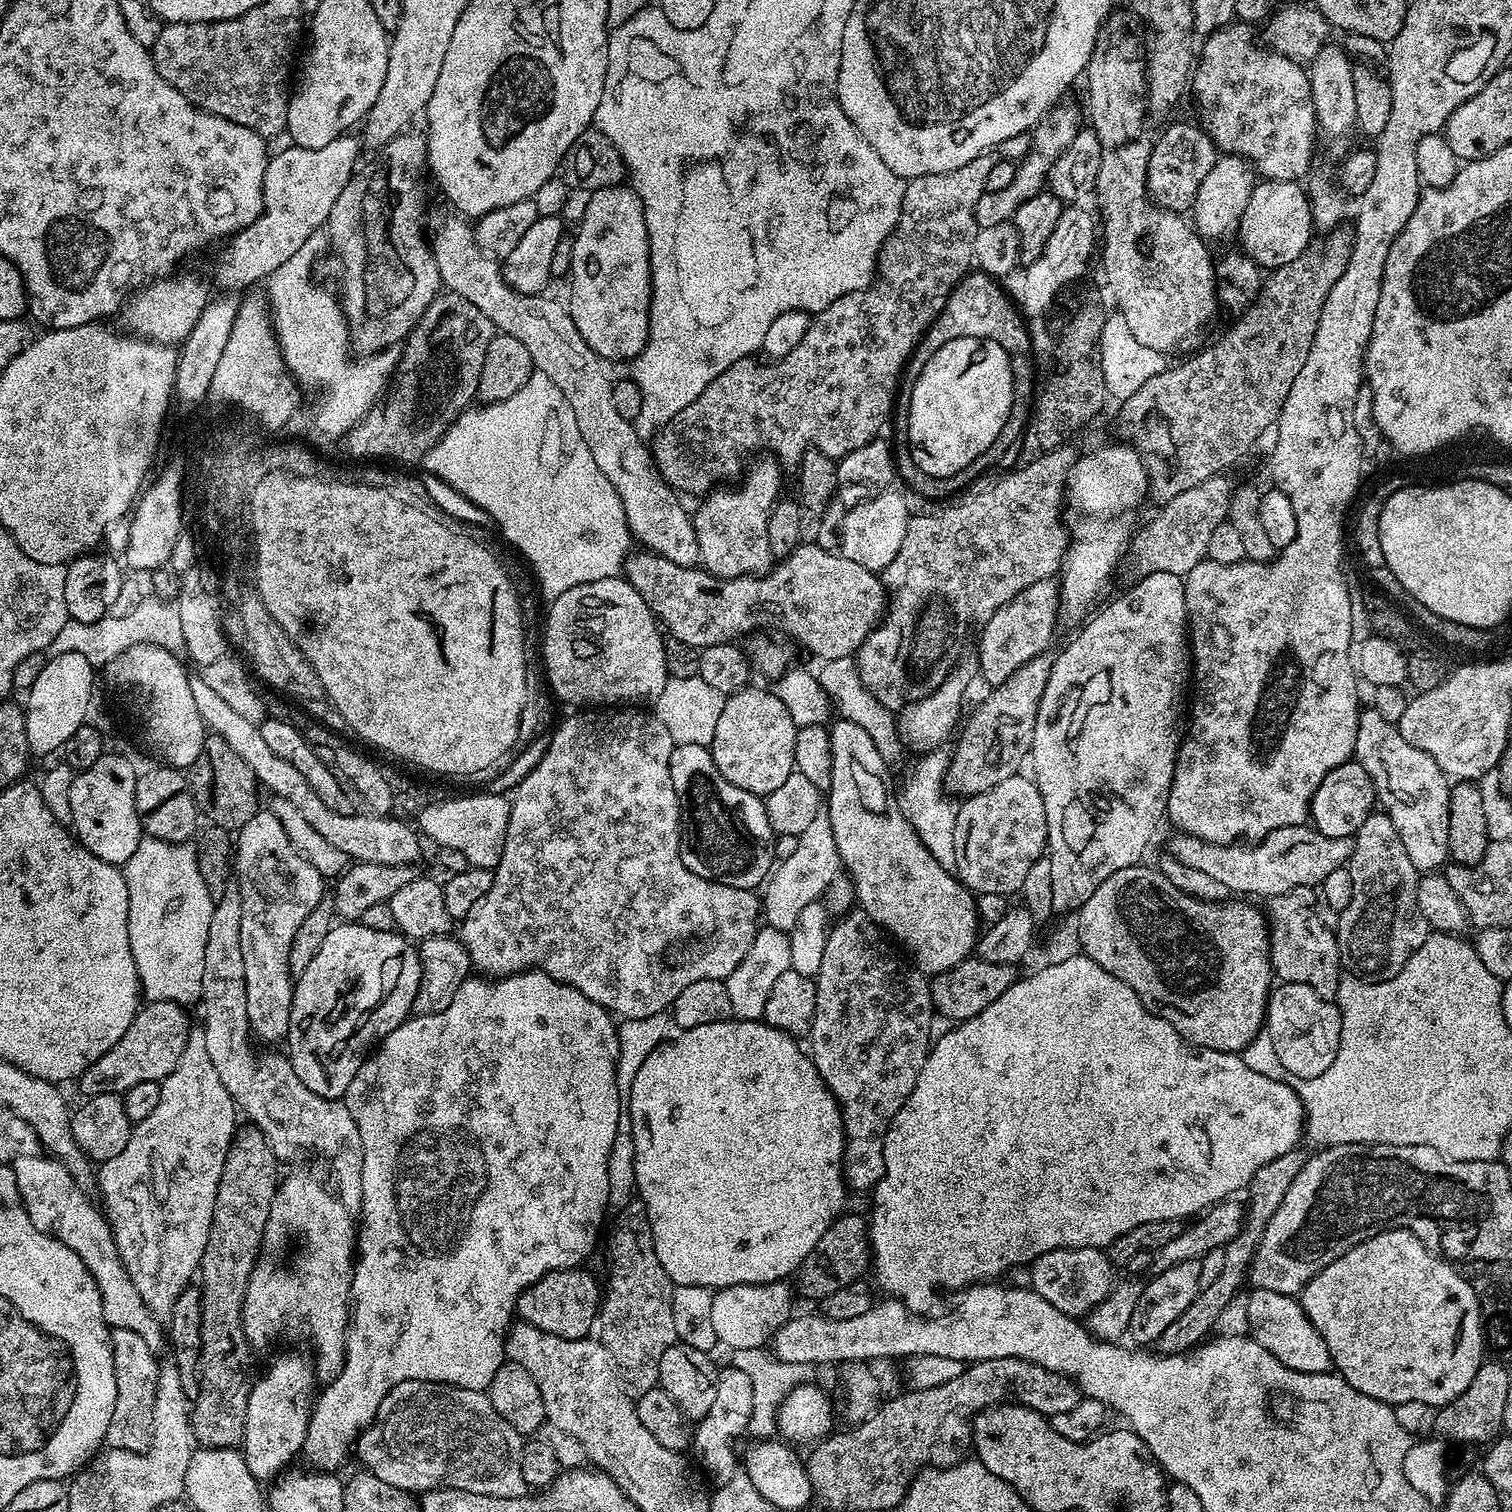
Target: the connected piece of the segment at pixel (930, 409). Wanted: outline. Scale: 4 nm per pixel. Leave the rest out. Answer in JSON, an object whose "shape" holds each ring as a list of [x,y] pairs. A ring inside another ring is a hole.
{"shape":[[[954,338],[950,342],[946,342],[946,346],[942,346],[942,350],[938,350],[938,354],[934,354],[934,358],[930,358],[930,362],[926,362],[922,374],[918,374],[918,382],[914,382],[914,394],[910,398],[908,448],[912,451],[912,457],[916,465],[929,478],[944,478],[940,476],[959,477],[964,468],[970,466],[974,462],[974,458],[978,458],[978,454],[982,454],[986,450],[986,446],[990,446],[990,442],[994,442],[994,438],[998,438],[998,434],[1004,423],[1008,421],[1008,415],[1012,409],[1012,389],[1012,359],[1008,357],[1005,348],[998,346],[998,342],[986,338]]]}

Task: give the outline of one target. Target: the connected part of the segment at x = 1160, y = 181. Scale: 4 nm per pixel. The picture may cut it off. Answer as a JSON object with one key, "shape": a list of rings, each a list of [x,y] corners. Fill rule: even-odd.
{"shape":[[[1172,124],[1160,137],[1155,137],[1152,145],[1152,153],[1148,159],[1148,194],[1155,203],[1162,208],[1175,210],[1184,214],[1193,207],[1195,195],[1198,194],[1199,186],[1202,185],[1203,178],[1206,177],[1215,165],[1218,157],[1218,149],[1215,141],[1208,136],[1203,127],[1196,124]]]}

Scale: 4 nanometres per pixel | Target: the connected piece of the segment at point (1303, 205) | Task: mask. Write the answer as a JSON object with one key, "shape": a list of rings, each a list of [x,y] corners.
{"shape":[[[1261,179],[1255,185],[1250,194],[1249,202],[1242,212],[1242,218],[1238,225],[1240,232],[1240,244],[1244,255],[1248,256],[1254,263],[1260,265],[1261,269],[1271,270],[1286,266],[1286,262],[1294,262],[1313,243],[1312,232],[1312,202],[1307,191],[1300,189],[1301,185],[1294,180],[1270,180]]]}

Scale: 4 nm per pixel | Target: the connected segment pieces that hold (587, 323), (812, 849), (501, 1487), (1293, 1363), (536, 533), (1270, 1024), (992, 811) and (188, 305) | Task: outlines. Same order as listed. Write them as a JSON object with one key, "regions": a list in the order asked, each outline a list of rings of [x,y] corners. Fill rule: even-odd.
{"regions":[[[[631,187],[602,188],[591,193],[592,198],[584,208],[576,241],[571,241],[572,301],[566,307],[572,313],[578,334],[605,362],[625,360],[631,362],[644,349],[648,341],[648,311],[652,302],[652,263],[648,261],[648,231],[644,207]]],[[[827,807],[820,808],[813,821],[798,838],[797,849],[794,850],[793,856],[779,861],[762,892],[762,914],[765,923],[786,933],[794,929],[798,916],[805,906],[823,897],[842,868]]],[[[407,1380],[398,1382],[398,1386],[394,1386],[394,1390],[390,1390],[390,1394],[386,1394],[386,1398],[382,1398],[382,1402],[378,1406],[378,1414],[356,1438],[354,1456],[364,1463],[361,1465],[367,1471],[382,1478],[382,1482],[390,1482],[390,1486],[398,1486],[403,1492],[423,1494],[435,1488],[453,1488],[454,1490],[470,1490],[470,1494],[486,1494],[494,1498],[518,1498],[529,1495],[530,1492],[526,1478],[522,1478],[522,1466],[520,1465],[524,1441],[525,1437],[521,1436],[518,1430],[514,1430],[514,1426],[510,1426],[510,1422],[506,1422],[506,1418],[502,1418],[502,1414],[498,1414],[498,1410],[494,1410],[487,1391],[466,1390],[458,1387],[457,1384],[439,1384],[429,1380]]],[[[1255,1288],[1246,1302],[1249,1335],[1274,1358],[1300,1373],[1322,1373],[1331,1369],[1332,1359],[1325,1339],[1314,1329],[1308,1315],[1295,1297]]],[[[527,381],[526,386],[518,390],[518,394],[480,406],[484,408],[476,407],[469,407],[445,427],[440,440],[424,453],[423,467],[428,467],[438,479],[445,480],[454,491],[461,492],[470,503],[477,504],[486,515],[492,516],[493,522],[500,527],[501,534],[513,544],[511,547],[521,557],[524,555],[528,559],[527,567],[530,572],[532,567],[541,590],[548,598],[566,594],[566,590],[582,586],[582,582],[598,582],[602,578],[620,576],[625,561],[633,551],[634,537],[628,528],[622,498],[610,478],[592,478],[592,472],[588,472],[586,476],[590,490],[580,490],[584,486],[584,480],[576,488],[576,478],[574,482],[570,482],[574,488],[570,488],[568,492],[568,486],[560,486],[560,482],[550,478],[544,478],[544,482],[540,482],[540,488],[536,486],[538,474],[534,472],[538,470],[538,460],[544,460],[542,464],[550,464],[550,468],[544,466],[544,470],[548,470],[544,476],[550,476],[550,470],[562,468],[558,468],[558,460],[548,460],[548,456],[544,456],[544,404],[532,404],[532,384]],[[592,480],[598,480],[596,486],[600,488],[594,492],[594,500]]],[[[1277,983],[1268,998],[1268,1014],[1266,1017],[1266,1035],[1274,1042],[1274,1054],[1278,1062],[1282,1062],[1285,1073],[1297,1080],[1317,1080],[1319,1076],[1333,1071],[1332,1063],[1338,1054],[1340,1035],[1342,1034],[1342,1018],[1340,1010],[1333,1001],[1318,998],[1314,990],[1305,984]]],[[[1014,774],[1010,778],[1006,778],[1002,782],[998,782],[998,786],[990,786],[990,790],[986,790],[982,794],[974,794],[965,799],[965,804],[962,803],[956,810],[956,821],[954,822],[954,858],[956,866],[954,869],[955,875],[958,877],[961,884],[973,894],[979,892],[988,892],[991,888],[997,888],[1000,892],[1008,892],[1019,890],[1022,882],[1026,882],[1026,874],[1030,874],[1030,866],[1034,866],[1034,862],[1038,862],[1045,855],[1048,846],[1048,823],[1046,822],[1046,808],[1042,802],[1042,794],[1038,790],[1035,779],[1031,775]]],[[[172,274],[167,278],[145,284],[123,305],[118,319],[128,327],[125,329],[129,333],[169,346],[183,344],[190,330],[194,330],[202,310],[208,304],[210,293],[198,277],[176,275]]]]}

